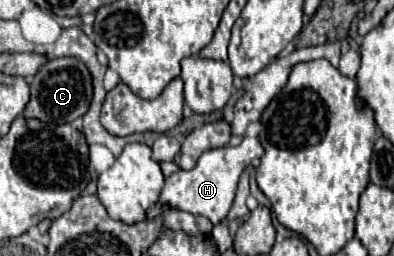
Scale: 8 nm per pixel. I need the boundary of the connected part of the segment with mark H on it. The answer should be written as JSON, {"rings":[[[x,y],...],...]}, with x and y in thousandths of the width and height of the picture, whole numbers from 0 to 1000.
{"rings":[[[622,539],[607,570],[566,570],[530,586],[505,617],[495,656],[454,664],[419,703],[419,734],[409,750],[409,797],[429,797],[434,813],[480,836],[510,836],[530,852],[541,875],[556,875],[576,852],[586,820],[612,672],[642,633],[642,617],[657,617],[662,602],[668,578],[652,539]]]}

